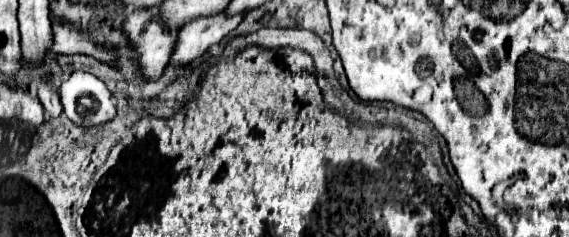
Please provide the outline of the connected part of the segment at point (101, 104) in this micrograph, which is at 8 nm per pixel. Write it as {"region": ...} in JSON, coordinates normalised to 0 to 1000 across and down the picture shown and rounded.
{"region":[[[130,304],[105,363],[112,481],[134,532],[179,532],[204,498],[204,439],[186,354],[158,304]]]}

